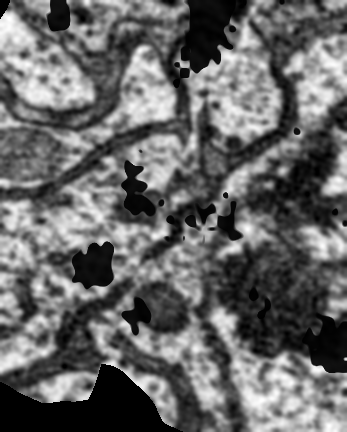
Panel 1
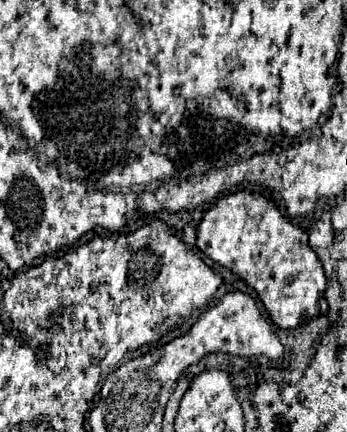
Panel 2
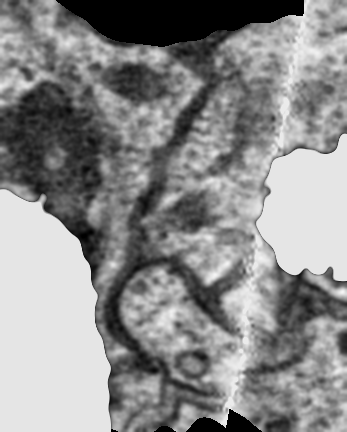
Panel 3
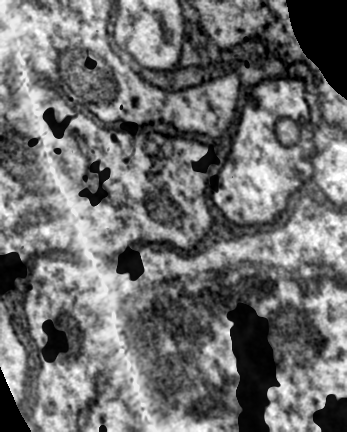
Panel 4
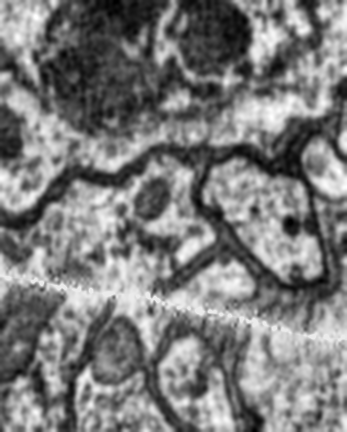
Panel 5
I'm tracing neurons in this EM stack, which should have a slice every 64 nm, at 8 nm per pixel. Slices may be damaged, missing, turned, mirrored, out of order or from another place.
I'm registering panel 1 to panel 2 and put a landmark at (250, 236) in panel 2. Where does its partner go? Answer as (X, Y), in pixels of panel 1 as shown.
(246, 100)

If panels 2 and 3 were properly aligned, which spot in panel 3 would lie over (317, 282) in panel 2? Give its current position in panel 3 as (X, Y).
(201, 383)

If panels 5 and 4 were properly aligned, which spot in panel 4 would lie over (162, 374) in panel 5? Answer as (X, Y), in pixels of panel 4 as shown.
(124, 42)

